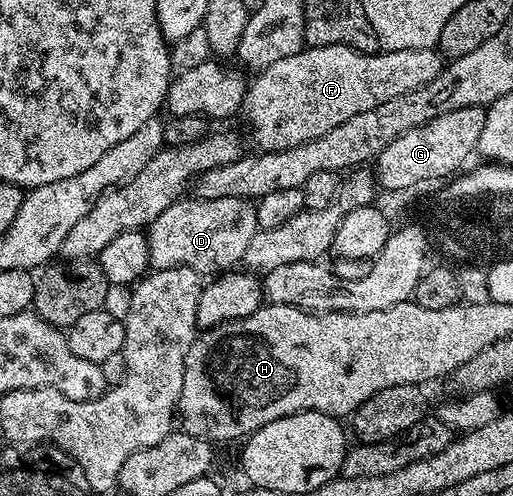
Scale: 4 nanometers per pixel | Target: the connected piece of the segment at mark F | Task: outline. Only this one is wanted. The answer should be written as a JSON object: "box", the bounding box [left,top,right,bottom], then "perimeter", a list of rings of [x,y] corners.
{"box":[242,46,445,151],"perimeter":[[[307,46],[285,60],[262,67],[254,79],[250,79],[247,96],[243,100],[242,113],[247,113],[251,125],[251,138],[260,151],[288,150],[297,148],[317,136],[325,136],[337,124],[345,124],[349,116],[357,112],[369,112],[393,96],[401,96],[410,90],[420,90],[437,77],[445,65],[445,58],[438,49],[430,50],[388,50],[378,54],[362,54],[348,46]]]}

